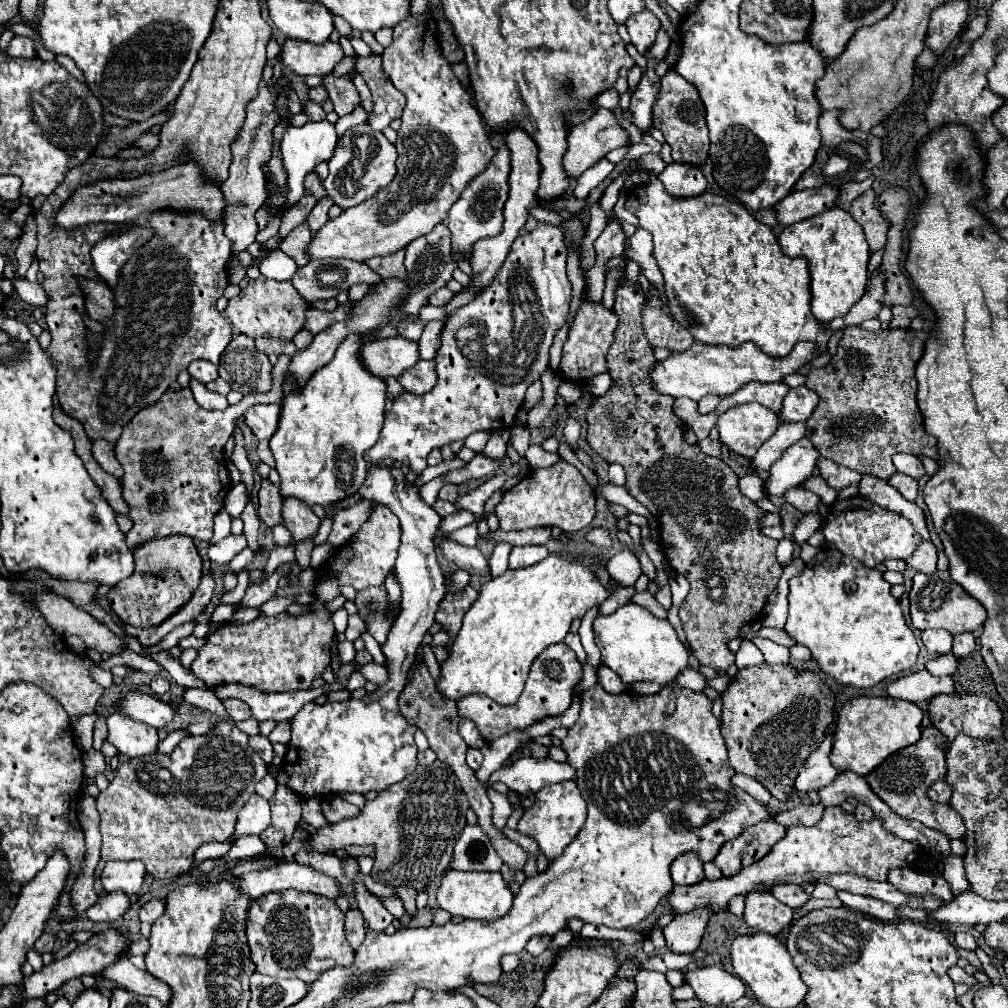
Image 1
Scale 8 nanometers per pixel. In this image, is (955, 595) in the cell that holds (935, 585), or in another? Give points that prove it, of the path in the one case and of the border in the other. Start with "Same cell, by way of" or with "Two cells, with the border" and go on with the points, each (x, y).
Same cell, by way of (949, 585)

